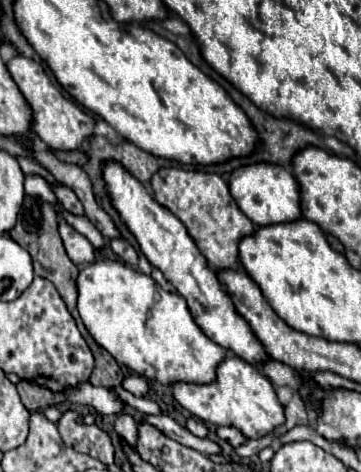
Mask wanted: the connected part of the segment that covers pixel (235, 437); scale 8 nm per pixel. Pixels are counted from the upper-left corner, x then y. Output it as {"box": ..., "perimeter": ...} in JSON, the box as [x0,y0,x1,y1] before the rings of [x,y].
{"box":[217,426,247,448],"perimeter":[[[219,426],[219,428],[217,428],[217,436],[219,436],[221,440],[229,442],[233,448],[239,446],[239,444],[243,444],[243,442],[247,440],[237,428],[227,428],[227,426]]]}

